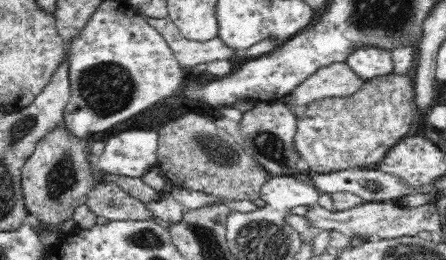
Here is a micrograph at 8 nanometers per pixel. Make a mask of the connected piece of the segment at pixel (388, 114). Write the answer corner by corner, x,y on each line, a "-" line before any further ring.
391,73
366,80
361,89
347,97
323,97
311,102
299,111
297,133
294,142
299,156
310,173
331,173
331,171
367,168
388,155
413,125
414,81
407,75

